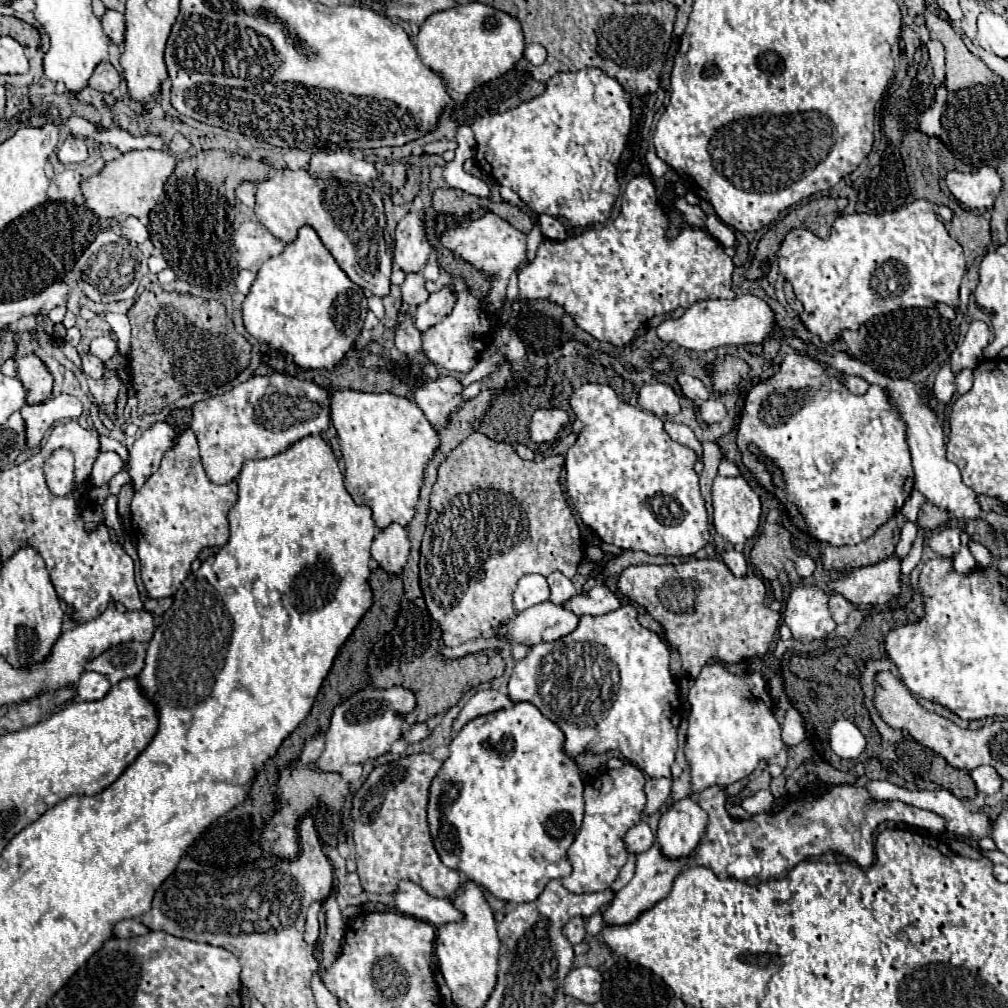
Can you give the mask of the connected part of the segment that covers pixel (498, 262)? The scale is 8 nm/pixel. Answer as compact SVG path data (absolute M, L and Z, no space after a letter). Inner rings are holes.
M487 213L481 219L475 219L475 221L465 219L457 227L447 229L443 235L439 235L439 241L445 247L449 247L455 255L473 263L477 269L481 269L483 273L487 273L491 277L491 293L487 295L487 303L491 305L489 309L499 309L505 301L505 287L509 283L511 273L515 271L515 267L525 263L527 235L517 231L515 227L511 227L501 217L497 217L493 213Z

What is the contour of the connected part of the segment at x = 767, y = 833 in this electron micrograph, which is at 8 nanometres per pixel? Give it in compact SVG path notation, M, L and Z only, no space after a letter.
M711 785L699 793L699 805L707 811L709 823L699 849L695 851L695 863L709 867L715 875L721 875L725 867L741 855L769 857L783 855L789 861L789 869L797 863L819 857L825 853L839 853L863 869L873 863L873 833L883 821L897 821L909 827L919 827L931 833L945 831L943 819L933 811L915 809L903 801L877 801L865 787L833 785L821 795L805 793L793 799L789 807L775 813L759 813L751 819L737 821L725 811L726 796L719 785Z

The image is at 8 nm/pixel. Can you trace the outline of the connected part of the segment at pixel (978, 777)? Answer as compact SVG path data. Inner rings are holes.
M989 765L973 769L969 775L971 775L971 779L975 781L975 785L977 785L977 789L979 789L981 793L995 795L995 793L999 791L999 787L1001 787L1001 777L999 777L999 773L997 773L993 767L989 767Z

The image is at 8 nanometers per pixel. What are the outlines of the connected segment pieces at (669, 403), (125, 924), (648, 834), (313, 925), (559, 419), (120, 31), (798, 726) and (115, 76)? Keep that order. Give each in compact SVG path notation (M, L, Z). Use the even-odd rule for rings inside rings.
M651 383L641 387L639 391L639 405L657 417L663 415L677 415L681 411L681 403L677 393L665 383Z
M127 919L127 921L119 921L119 925L115 925L115 937L121 939L129 939L135 935L147 935L151 929L147 925L143 925L139 919Z
M641 821L641 823L637 823L635 827L631 827L627 831L625 843L627 843L627 849L631 853L643 853L643 851L647 851L655 843L655 835L649 829L649 825L645 821Z
M313 903L309 913L307 913L307 925L305 925L305 941L315 943L319 937L319 911L321 911L321 903Z
M539 409L531 417L531 439L533 441L555 441L561 427L569 421L563 409Z
M107 9L105 15L103 15L103 19L101 19L101 25L103 25L105 35L107 35L113 43L117 43L117 45L123 43L123 39L125 39L125 21L123 21L123 13L113 11L113 9Z
M789 709L785 715L785 723L783 723L783 743L799 745L801 741L805 741L803 719L797 709Z
M103 61L95 67L91 79L89 79L89 87L101 91L101 93L111 93L117 85L119 85L119 73L113 69L113 65L109 61Z

